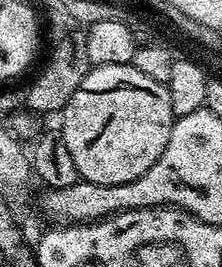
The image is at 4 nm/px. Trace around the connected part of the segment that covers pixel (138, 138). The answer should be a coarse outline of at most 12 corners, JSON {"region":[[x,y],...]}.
{"region":[[89,69],[58,130],[85,183],[122,185],[162,157],[168,84]]}

